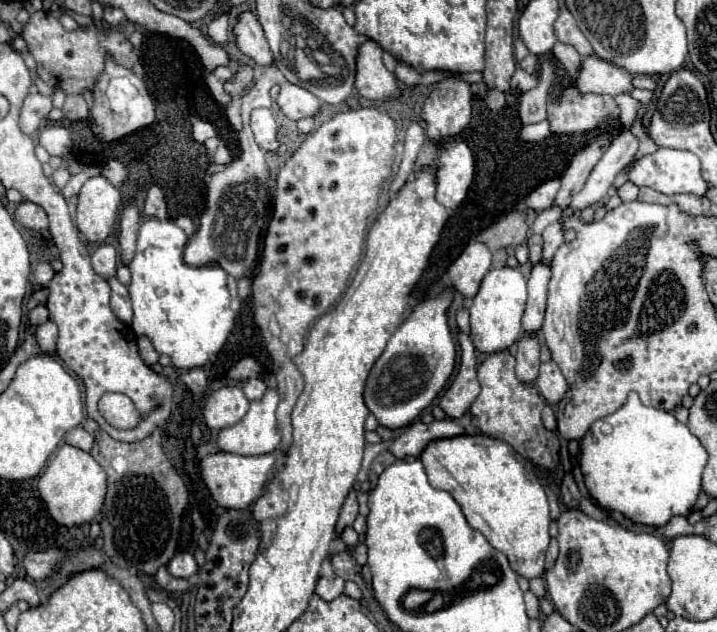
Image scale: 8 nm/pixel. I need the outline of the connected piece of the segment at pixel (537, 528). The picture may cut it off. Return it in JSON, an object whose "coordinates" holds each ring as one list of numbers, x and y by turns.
{"coordinates":[[461,435,431,441,421,453,429,483,445,489,459,503,467,523,507,555,511,569,527,579,543,575,545,551,549,547,549,503,533,465,509,443,487,435]]}

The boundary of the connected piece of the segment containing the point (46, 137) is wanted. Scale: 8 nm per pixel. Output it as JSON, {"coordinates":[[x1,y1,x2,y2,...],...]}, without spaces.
{"coordinates":[[45,127,39,135,39,143,47,149,49,155,65,155,67,151,71,151,73,147,73,141,71,141,71,135,65,127]]}

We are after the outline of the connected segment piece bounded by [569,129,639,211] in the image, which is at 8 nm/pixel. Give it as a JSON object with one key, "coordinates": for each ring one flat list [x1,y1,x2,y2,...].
{"coordinates":[[625,129,605,151,601,161,591,171,583,189,571,199,569,207,573,211,583,211,599,203,609,193,615,175,621,173,633,161,637,149,639,149,639,139,629,129]]}

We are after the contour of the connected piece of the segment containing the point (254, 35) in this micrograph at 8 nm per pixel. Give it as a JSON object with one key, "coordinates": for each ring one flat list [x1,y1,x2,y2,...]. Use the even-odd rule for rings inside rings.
{"coordinates":[[251,11,239,15,239,21,235,25,235,41,237,47,245,55,249,55,257,65,273,65,273,53,269,49,269,43,265,41,263,29]]}

